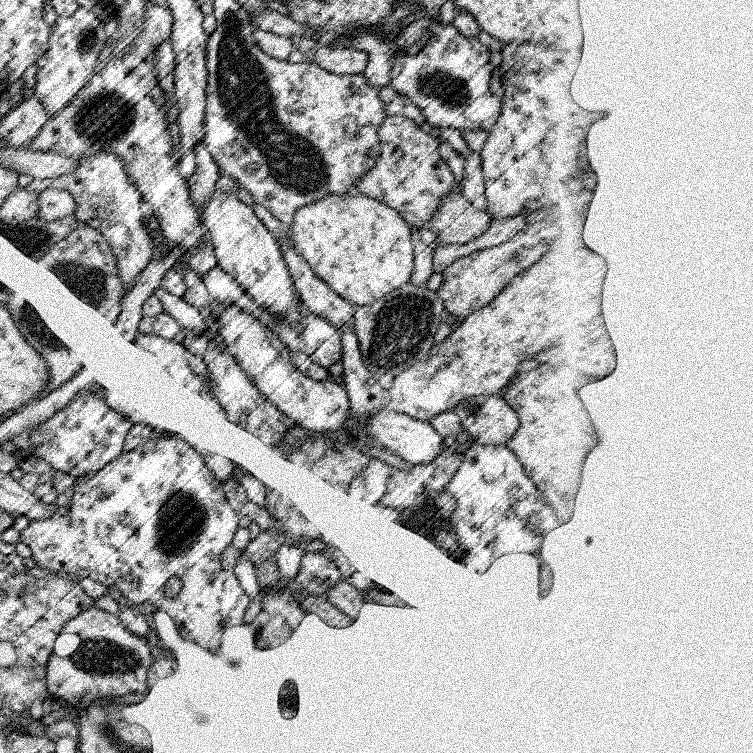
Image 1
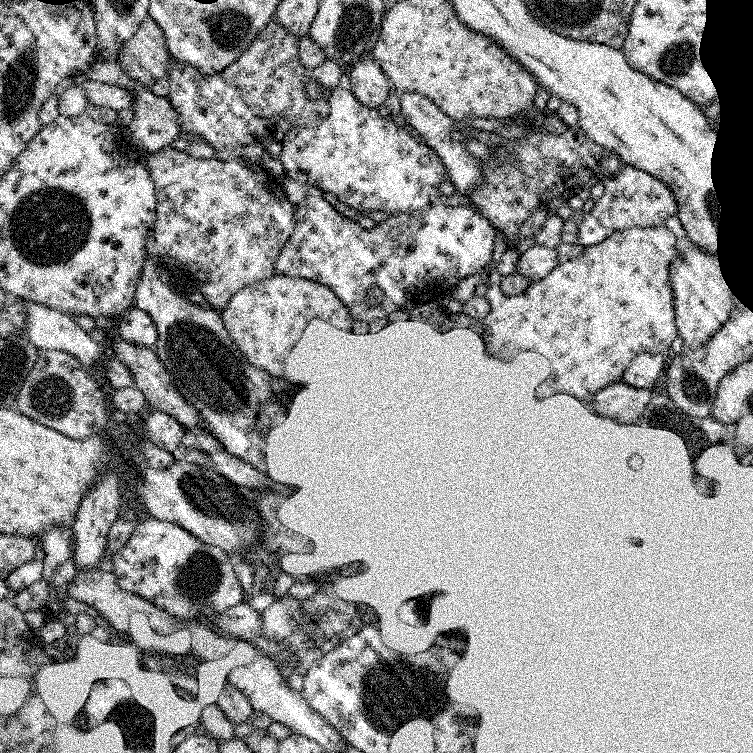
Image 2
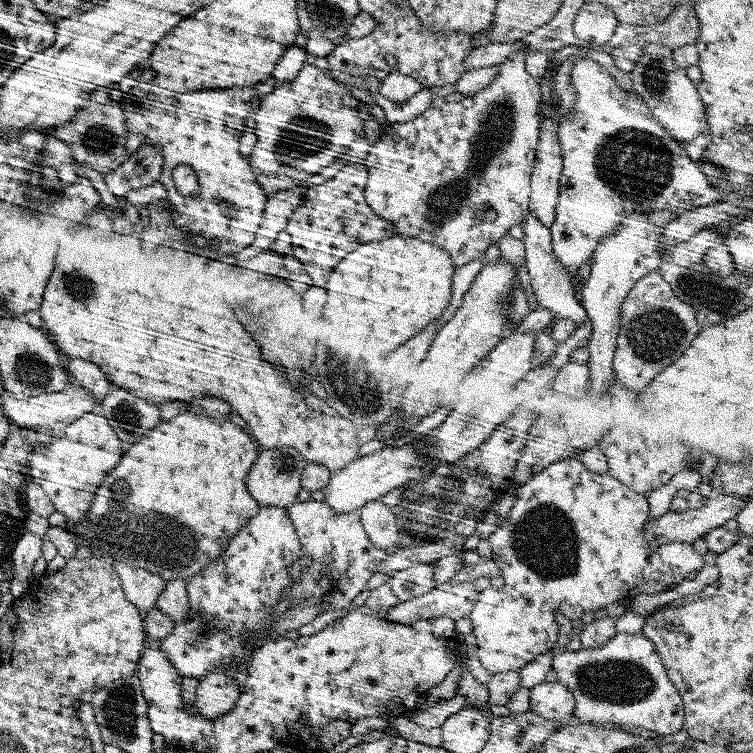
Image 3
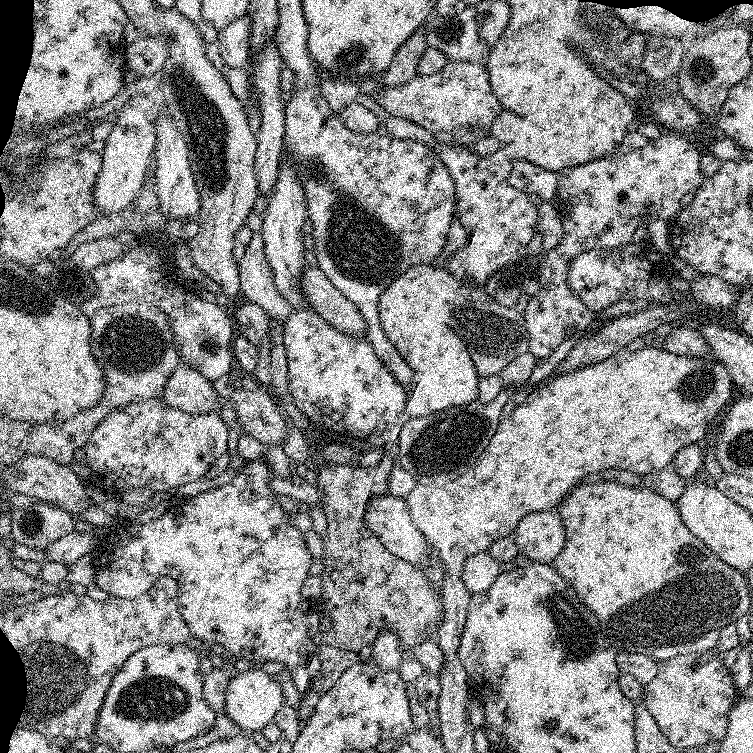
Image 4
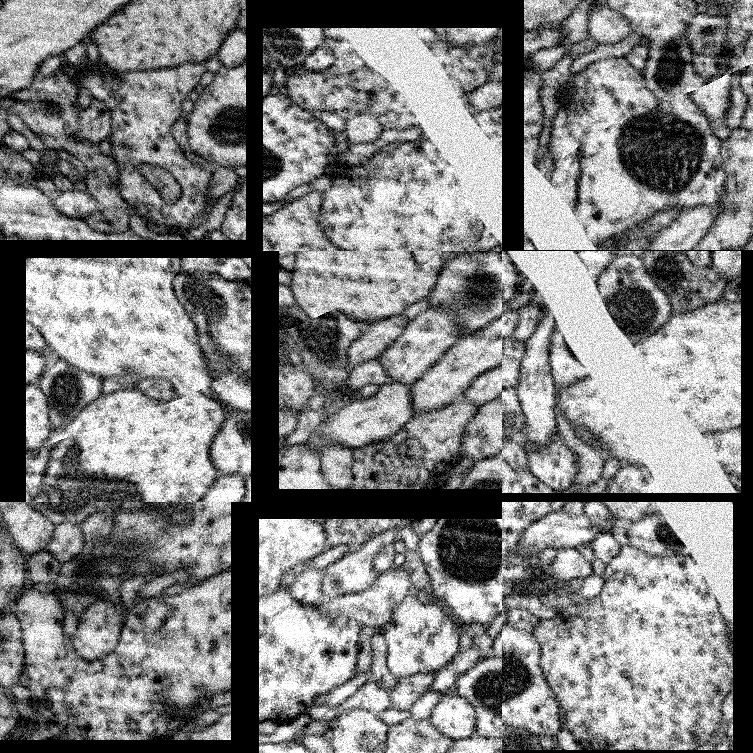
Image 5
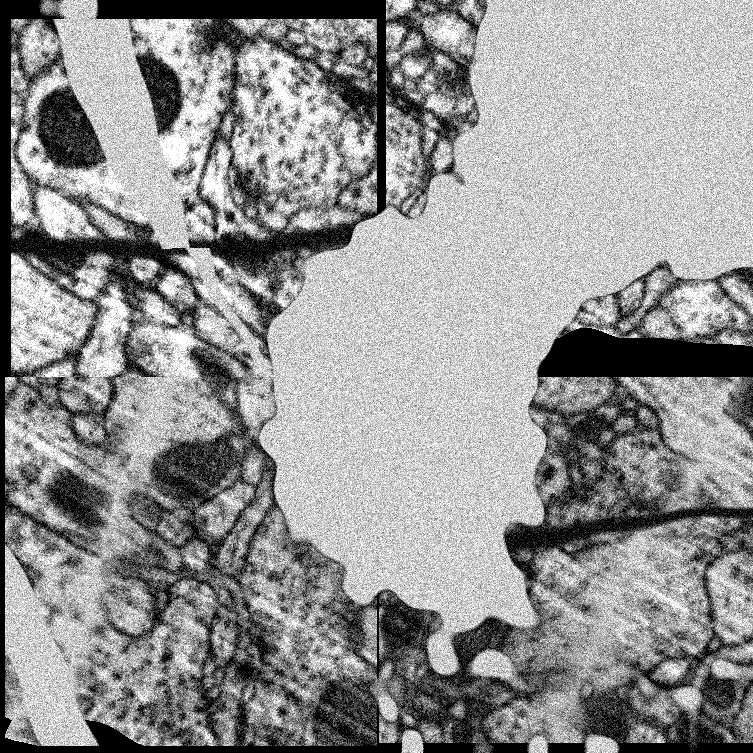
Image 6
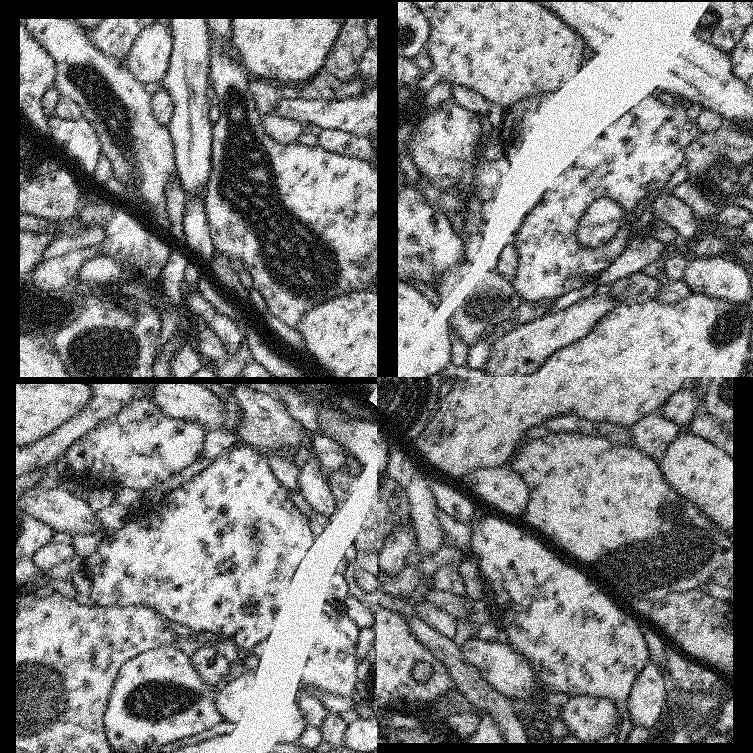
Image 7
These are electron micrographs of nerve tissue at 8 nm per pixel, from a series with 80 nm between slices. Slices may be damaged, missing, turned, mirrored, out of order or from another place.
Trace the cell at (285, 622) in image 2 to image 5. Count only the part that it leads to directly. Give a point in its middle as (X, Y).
(354, 572)

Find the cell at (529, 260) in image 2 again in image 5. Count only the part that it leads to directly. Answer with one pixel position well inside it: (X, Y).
(75, 205)

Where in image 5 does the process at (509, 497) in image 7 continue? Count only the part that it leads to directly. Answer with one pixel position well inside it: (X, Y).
(239, 449)

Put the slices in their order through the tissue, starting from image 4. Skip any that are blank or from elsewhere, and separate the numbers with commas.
4, 7, 1, 3, 5, 6, 2

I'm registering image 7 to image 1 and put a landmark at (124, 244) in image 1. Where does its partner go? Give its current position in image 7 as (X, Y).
(151, 306)

